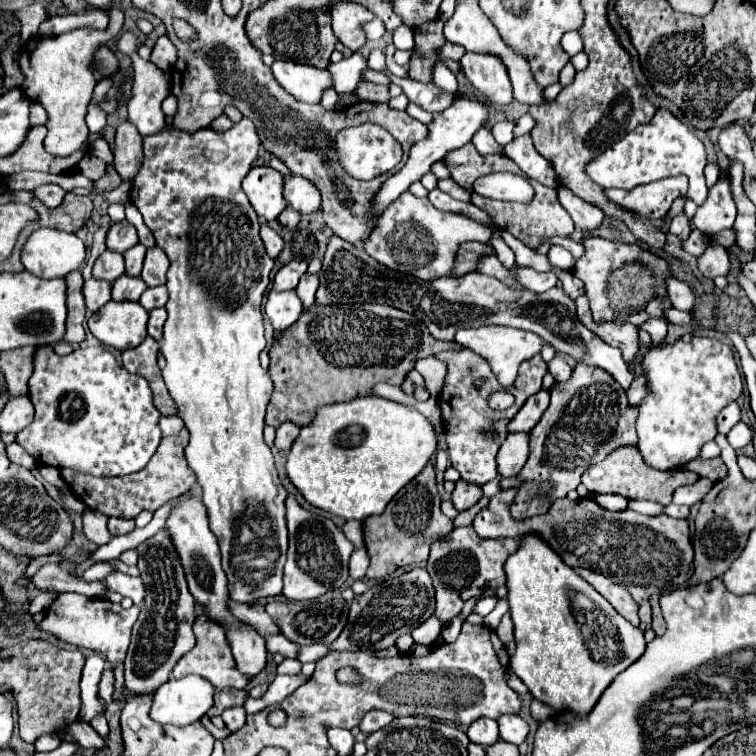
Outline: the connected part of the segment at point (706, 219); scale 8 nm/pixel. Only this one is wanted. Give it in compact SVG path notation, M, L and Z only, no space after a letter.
M719 178L713 188L709 188L707 200L697 208L693 224L707 236L713 236L725 228L733 228L737 218L737 204L731 192L731 178Z

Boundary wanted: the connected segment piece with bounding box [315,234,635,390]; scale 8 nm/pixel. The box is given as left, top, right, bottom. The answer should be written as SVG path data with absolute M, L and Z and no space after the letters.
M331 236L323 266L319 270L319 290L315 304L331 306L331 304L389 304L399 310L411 312L419 316L425 326L431 330L433 338L453 340L459 328L479 328L485 324L503 324L521 330L529 330L547 340L555 352L569 354L575 360L589 362L593 366L603 366L609 374L617 378L617 382L627 390L635 376L629 372L627 362L623 362L619 350L605 344L591 330L587 330L577 314L575 302L567 296L561 286L553 286L543 294L535 294L527 288L515 290L503 286L495 278L487 278L481 274L465 274L461 278L435 278L435 280L419 280L415 276L395 272L375 262L359 244L351 244L341 240L339 236Z

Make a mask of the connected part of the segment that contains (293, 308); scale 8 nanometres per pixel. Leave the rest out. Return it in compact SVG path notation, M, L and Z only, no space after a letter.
M295 290L287 292L269 292L267 304L265 304L265 314L271 320L271 326L275 334L283 334L287 328L291 328L299 316L301 316L301 302L295 294Z

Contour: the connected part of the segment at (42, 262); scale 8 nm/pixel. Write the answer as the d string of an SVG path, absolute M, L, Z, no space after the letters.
M39 228L31 234L21 252L25 270L39 278L65 278L85 264L87 248L75 234Z

